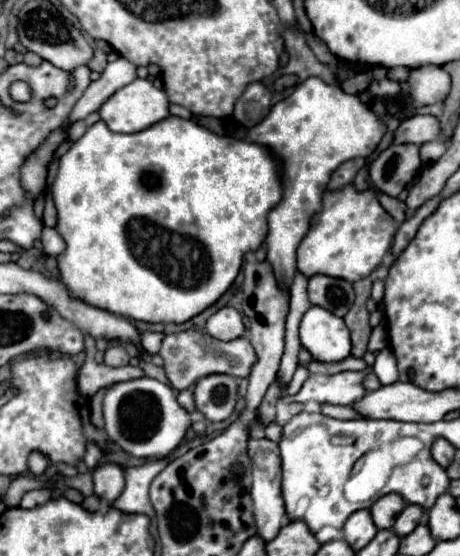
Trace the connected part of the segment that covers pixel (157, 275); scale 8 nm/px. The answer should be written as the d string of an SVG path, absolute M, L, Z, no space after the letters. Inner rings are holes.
M168 116L154 126L134 132L134 134L116 134L110 132L108 126L100 120L86 130L86 134L76 140L68 152L58 162L58 174L50 188L52 200L58 210L56 230L66 240L66 252L58 256L58 268L62 274L62 282L72 288L72 296L80 296L80 300L88 300L88 304L96 304L96 308L108 308L108 312L116 312L118 316L142 320L142 322L174 322L184 324L208 306L212 306L234 282L238 270L242 266L242 258L246 252L256 252L266 236L268 236L268 212L276 208L282 196L280 182L280 160L276 154L256 142L236 140L232 136L218 136L204 126L184 120L178 116Z

